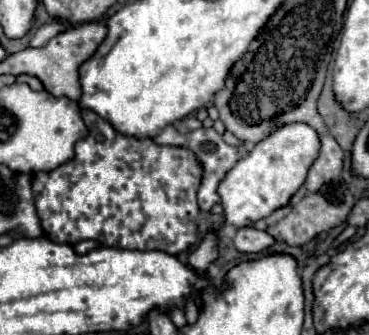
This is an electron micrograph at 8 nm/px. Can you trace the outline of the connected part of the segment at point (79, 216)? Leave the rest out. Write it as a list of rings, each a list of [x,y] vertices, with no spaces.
[[[81,110],[81,116],[89,134],[75,146],[73,170],[59,166],[51,172],[33,176],[33,196],[43,234],[59,244],[75,246],[81,240],[99,240],[103,246],[141,252],[161,250],[179,254],[193,246],[197,242],[197,192],[203,180],[203,164],[199,158],[187,148],[159,146],[151,138],[125,136],[93,110]]]

